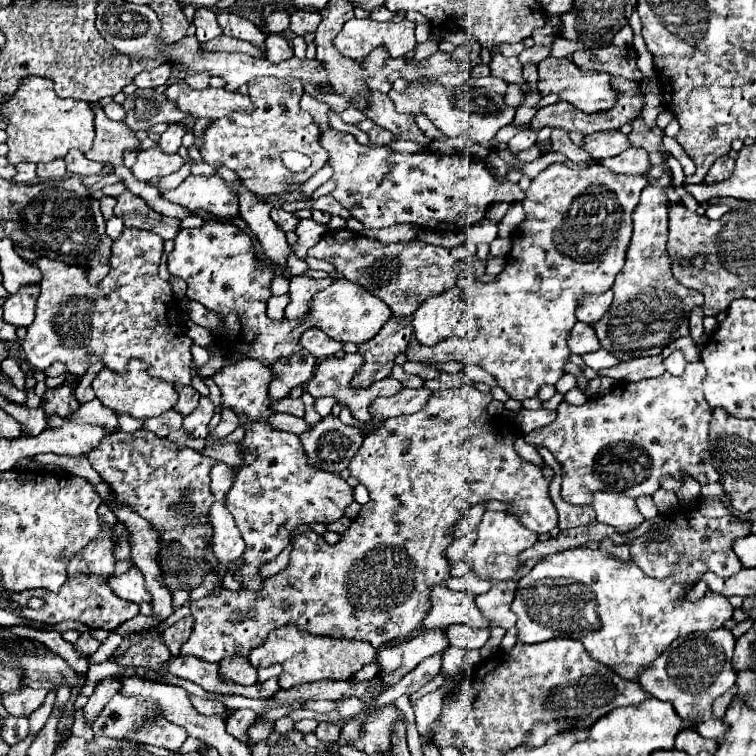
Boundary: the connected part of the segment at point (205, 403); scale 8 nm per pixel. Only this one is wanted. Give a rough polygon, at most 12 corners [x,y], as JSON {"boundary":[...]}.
{"boundary":[[202,397],[198,407],[184,417],[182,427],[204,439],[214,405]]}

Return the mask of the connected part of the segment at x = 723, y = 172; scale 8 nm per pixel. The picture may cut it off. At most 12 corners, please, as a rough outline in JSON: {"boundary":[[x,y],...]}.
{"boundary":[[718,159],[710,167],[704,183],[717,183],[728,179],[734,169],[734,159]]}

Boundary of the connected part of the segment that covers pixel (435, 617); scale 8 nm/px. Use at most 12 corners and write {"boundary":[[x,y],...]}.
{"boundary":[[430,587],[422,629],[488,627],[470,593]]}

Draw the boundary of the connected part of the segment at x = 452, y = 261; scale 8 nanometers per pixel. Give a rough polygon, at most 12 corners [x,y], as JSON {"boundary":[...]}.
{"boundary":[[326,231],[308,255],[410,317],[476,255]]}

